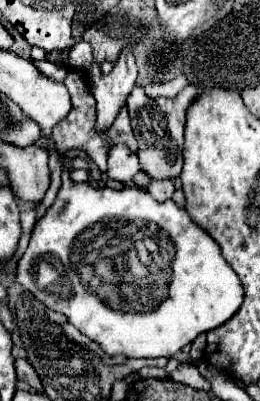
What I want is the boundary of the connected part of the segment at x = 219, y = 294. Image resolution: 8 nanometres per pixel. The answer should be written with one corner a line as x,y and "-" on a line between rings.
64,169
62,187
58,191
56,201
46,209
44,217
40,217
32,229
28,251
16,265
16,283
20,283
26,291
30,291
48,309
66,315
68,323
74,325
86,337
90,337
94,343
98,343
106,355
126,355
126,357
136,357
136,359
138,357
172,357
176,351
180,351
182,347
192,343
200,333
216,329
218,325
228,321
238,311
242,297
244,297
240,279
232,271
232,267
228,267
224,257
220,255
216,241
212,241
212,237
208,237
200,227
196,227
192,223
192,219
188,219
188,213
184,209
178,209
174,201
156,203
148,193
134,189
134,187
126,187
126,189
118,191
118,189
110,189
110,187
94,187
88,181
76,183
70,179
68,169

